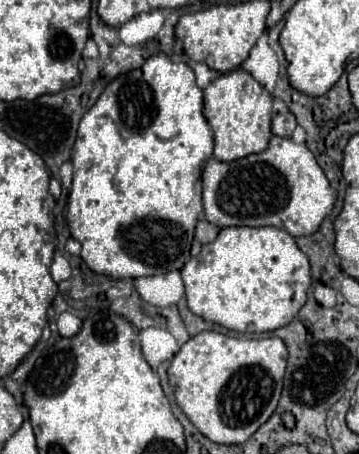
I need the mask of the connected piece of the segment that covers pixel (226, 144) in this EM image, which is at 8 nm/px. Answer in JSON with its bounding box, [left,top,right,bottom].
[204,68,272,162]

